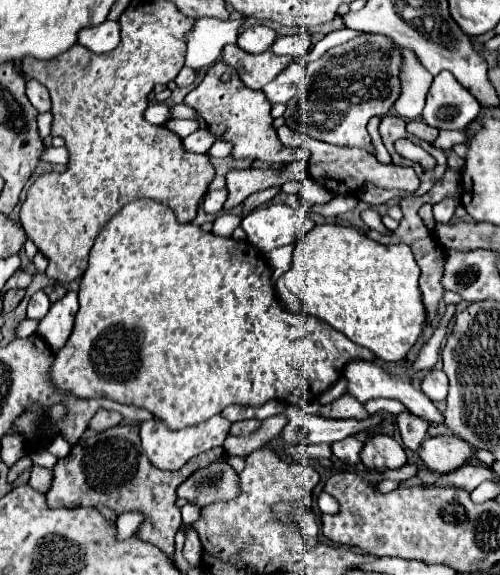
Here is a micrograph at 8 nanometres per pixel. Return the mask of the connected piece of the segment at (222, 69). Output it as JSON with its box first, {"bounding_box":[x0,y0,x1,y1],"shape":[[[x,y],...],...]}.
{"bounding_box":[184,61,310,163],"shape":[[[216,61],[208,69],[202,83],[192,93],[188,93],[184,103],[196,109],[204,117],[204,121],[208,123],[208,127],[214,131],[218,139],[230,141],[234,145],[232,149],[234,159],[260,159],[264,163],[292,163],[292,161],[310,159],[310,153],[306,147],[288,149],[280,143],[280,139],[276,137],[276,131],[272,129],[272,121],[274,121],[270,117],[272,103],[266,99],[262,91],[248,89],[240,81],[236,71],[222,61]]]}

